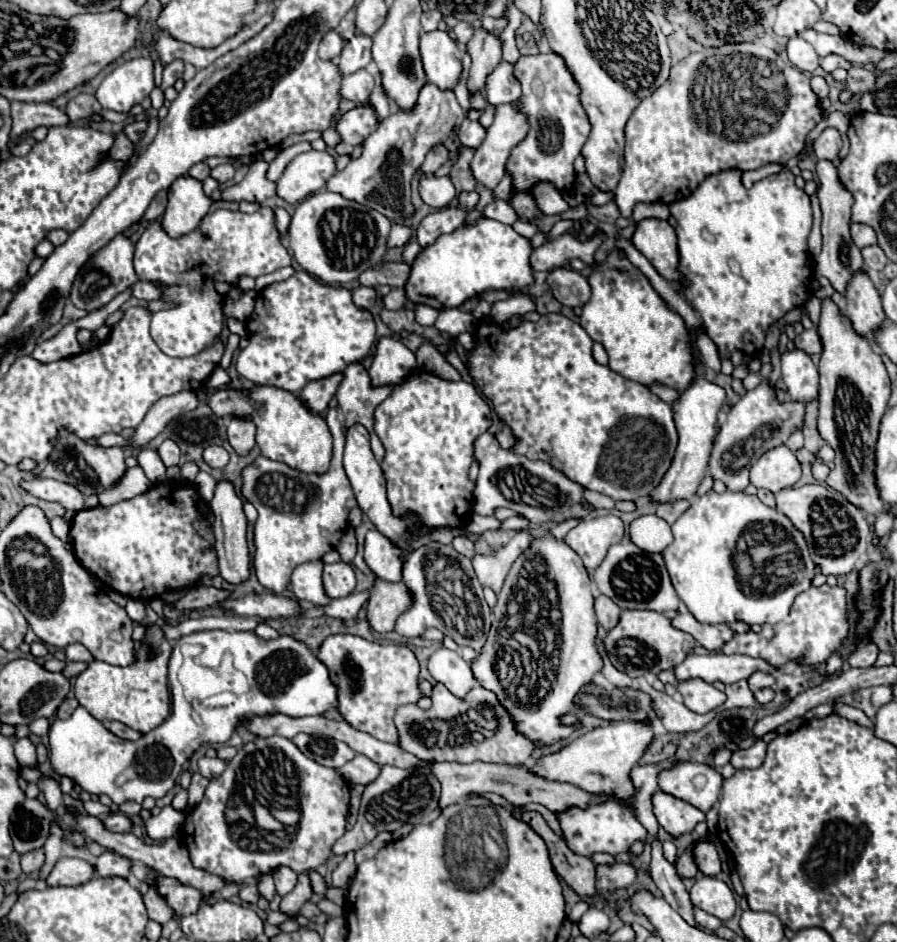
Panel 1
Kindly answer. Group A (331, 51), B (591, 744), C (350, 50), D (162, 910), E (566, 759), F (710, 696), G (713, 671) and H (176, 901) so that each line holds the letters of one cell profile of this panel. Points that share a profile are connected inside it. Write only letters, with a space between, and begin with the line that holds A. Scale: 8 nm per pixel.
A
B E
C
D
F
G
H

